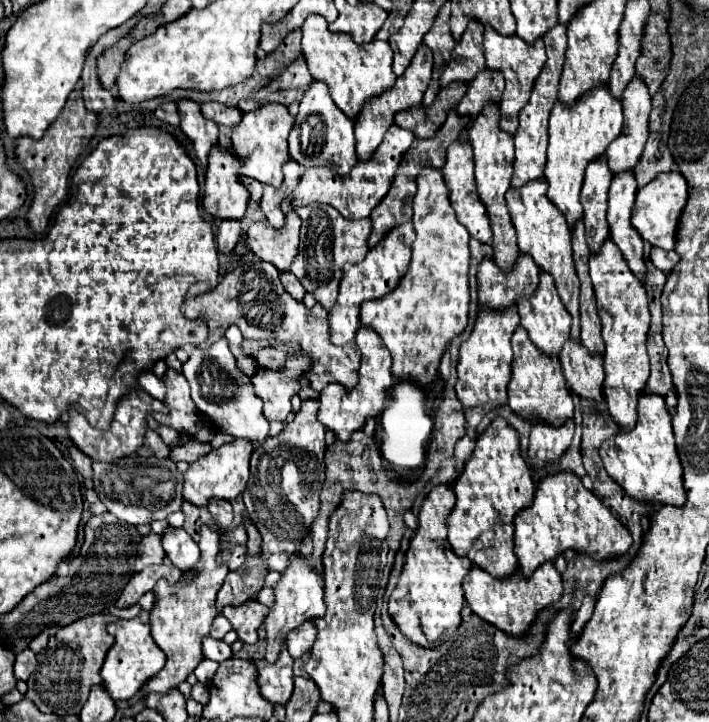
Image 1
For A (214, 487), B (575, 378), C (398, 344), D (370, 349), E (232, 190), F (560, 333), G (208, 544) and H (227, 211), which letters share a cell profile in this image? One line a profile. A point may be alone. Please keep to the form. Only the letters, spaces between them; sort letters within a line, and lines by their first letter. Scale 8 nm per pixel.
A
B
C
D
E H
F
G

